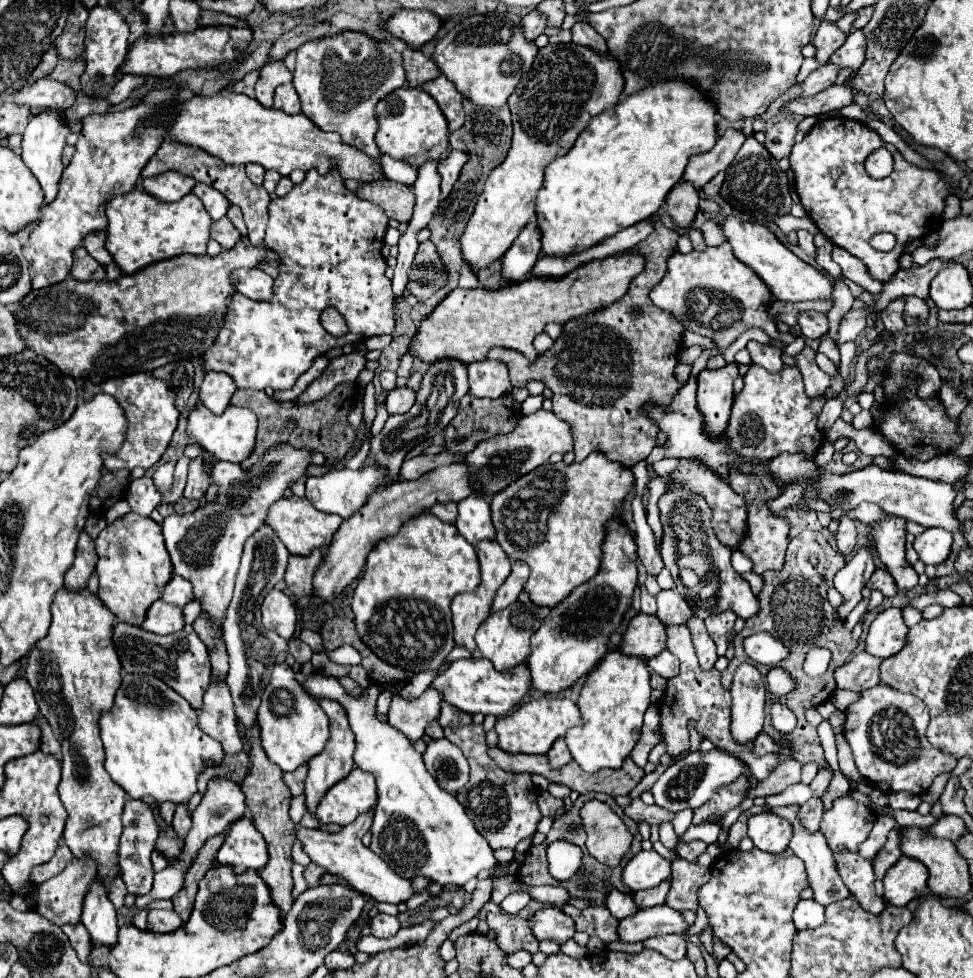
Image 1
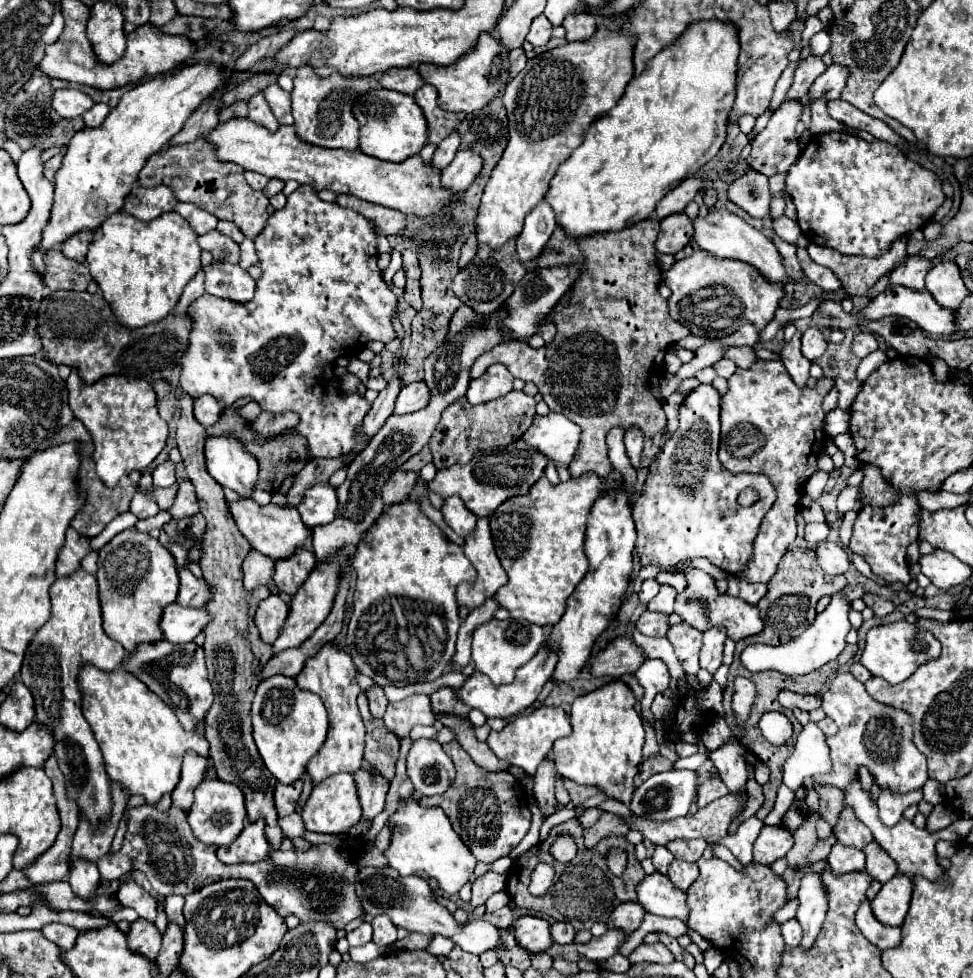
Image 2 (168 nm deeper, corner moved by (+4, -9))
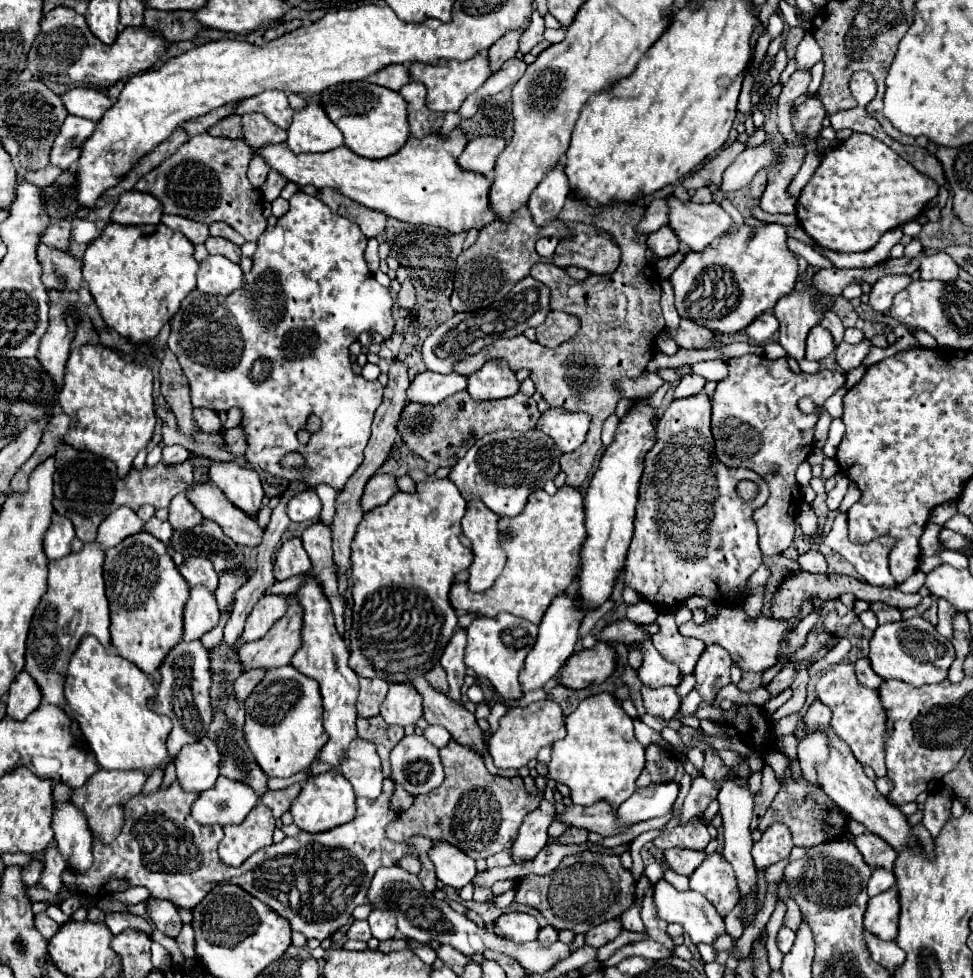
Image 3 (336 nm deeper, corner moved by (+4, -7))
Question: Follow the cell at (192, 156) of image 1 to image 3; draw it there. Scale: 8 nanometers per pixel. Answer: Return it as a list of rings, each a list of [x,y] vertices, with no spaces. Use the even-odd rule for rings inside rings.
[[[208,134],[192,136],[184,142],[176,154],[172,154],[160,168],[154,168],[138,180],[136,190],[148,192],[160,200],[164,214],[176,214],[200,224],[226,222],[246,240],[258,240],[266,230],[262,216],[260,190],[252,188],[246,178],[252,152],[244,140],[220,140]]]

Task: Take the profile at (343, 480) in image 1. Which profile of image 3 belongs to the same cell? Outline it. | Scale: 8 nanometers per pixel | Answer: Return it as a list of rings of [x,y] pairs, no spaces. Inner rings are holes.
[[[314,490],[294,494],[286,506],[286,514],[292,522],[306,522],[318,518],[320,512],[322,512],[322,502]]]

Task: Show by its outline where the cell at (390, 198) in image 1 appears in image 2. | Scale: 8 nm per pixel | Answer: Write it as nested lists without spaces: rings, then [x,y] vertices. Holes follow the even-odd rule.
[[[340,194],[336,198],[336,202],[344,208],[352,208],[360,214],[364,214],[366,218],[370,218],[370,222],[374,222],[374,228],[378,234],[398,234],[406,228],[406,214],[386,208],[386,206],[378,206],[372,202],[362,202],[360,198],[354,198],[350,194]]]

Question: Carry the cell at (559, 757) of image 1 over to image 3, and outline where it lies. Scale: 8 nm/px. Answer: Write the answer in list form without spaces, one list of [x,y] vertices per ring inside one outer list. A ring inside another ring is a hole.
[[[544,800],[544,804],[536,810],[536,812],[530,812],[520,830],[518,830],[518,836],[512,844],[512,858],[514,862],[524,862],[524,860],[532,860],[548,842],[548,826],[550,822],[554,820],[554,806]]]

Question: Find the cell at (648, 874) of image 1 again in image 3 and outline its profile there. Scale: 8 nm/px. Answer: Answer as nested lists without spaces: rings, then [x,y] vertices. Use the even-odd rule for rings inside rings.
[[[660,880],[658,884],[654,884],[654,904],[658,908],[658,916],[666,922],[676,922],[684,928],[684,932],[690,936],[690,940],[694,944],[710,944],[714,946],[716,938],[726,934],[726,924],[724,918],[716,912],[716,908],[698,892],[678,892],[672,884],[668,884],[666,880]]]

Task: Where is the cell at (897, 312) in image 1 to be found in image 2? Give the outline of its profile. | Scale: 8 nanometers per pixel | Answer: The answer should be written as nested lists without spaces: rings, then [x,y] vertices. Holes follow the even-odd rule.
[[[860,332],[860,334],[854,338],[852,350],[854,350],[854,354],[856,354],[856,356],[864,358],[866,354],[870,354],[870,352],[878,350],[878,342],[876,342],[876,338],[874,338],[874,334],[872,334],[872,332]]]

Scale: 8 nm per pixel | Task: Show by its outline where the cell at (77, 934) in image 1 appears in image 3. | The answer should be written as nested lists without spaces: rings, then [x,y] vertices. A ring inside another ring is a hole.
[[[46,912],[34,916],[34,926],[36,926],[36,930],[38,930],[46,940],[52,938],[52,936],[58,932],[58,928],[60,928],[54,920],[50,920],[50,918],[46,916]]]

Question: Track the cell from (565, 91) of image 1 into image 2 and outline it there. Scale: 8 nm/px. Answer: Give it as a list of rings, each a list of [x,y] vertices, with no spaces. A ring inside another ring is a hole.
[[[618,18],[616,22],[598,22],[596,34],[588,42],[580,42],[580,44],[568,42],[566,46],[534,56],[532,60],[528,60],[526,68],[518,76],[514,76],[504,88],[502,100],[510,120],[510,140],[500,162],[490,174],[490,180],[484,188],[478,206],[478,216],[474,224],[478,244],[486,244],[492,250],[498,250],[508,240],[520,234],[524,218],[544,198],[558,166],[564,160],[568,160],[568,156],[576,150],[576,146],[582,144],[588,126],[598,116],[604,116],[608,110],[612,110],[616,102],[622,98],[624,88],[632,80],[634,66],[632,66],[632,36],[620,30],[620,22],[622,18]]]

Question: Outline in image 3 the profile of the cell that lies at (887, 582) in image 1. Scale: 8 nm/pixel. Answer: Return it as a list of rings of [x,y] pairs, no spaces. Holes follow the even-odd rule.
[[[872,604],[870,606],[872,612],[876,614],[878,618],[878,624],[886,624],[886,622],[896,622],[896,620],[902,620],[902,612],[898,608],[892,608],[892,606],[886,606],[886,604]]]

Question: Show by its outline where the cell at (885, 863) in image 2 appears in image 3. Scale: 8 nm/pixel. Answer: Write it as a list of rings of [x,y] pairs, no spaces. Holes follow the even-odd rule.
[[[866,832],[862,836],[854,836],[854,844],[860,850],[860,854],[864,856],[864,862],[870,868],[886,868],[892,870],[892,864],[896,860],[896,850],[884,842],[880,836]]]

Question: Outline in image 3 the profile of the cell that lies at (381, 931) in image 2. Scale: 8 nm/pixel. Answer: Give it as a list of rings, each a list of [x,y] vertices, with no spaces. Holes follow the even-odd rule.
[[[372,910],[368,916],[372,936],[378,940],[390,940],[396,936],[396,918],[388,910]]]

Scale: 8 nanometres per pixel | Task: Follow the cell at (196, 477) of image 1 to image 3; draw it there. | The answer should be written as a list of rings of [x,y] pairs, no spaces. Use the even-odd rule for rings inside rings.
[[[182,492],[170,502],[168,522],[174,530],[192,530],[196,524],[202,522],[202,516],[196,512],[196,508],[192,508],[192,504],[188,504],[186,494]]]

